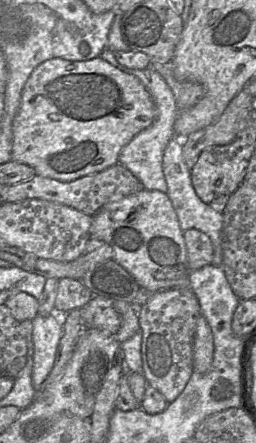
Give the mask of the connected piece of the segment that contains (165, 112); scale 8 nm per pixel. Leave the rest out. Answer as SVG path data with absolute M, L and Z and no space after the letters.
M124 66L124 70L128 74L136 76L149 92L156 106L156 117L148 128L134 136L122 148L119 154L118 164L126 167L142 183L145 189L167 193L167 182L163 173L163 155L169 141L175 135L173 126L177 117L177 104L172 90L163 77L152 67L148 68L133 70L127 69Z

